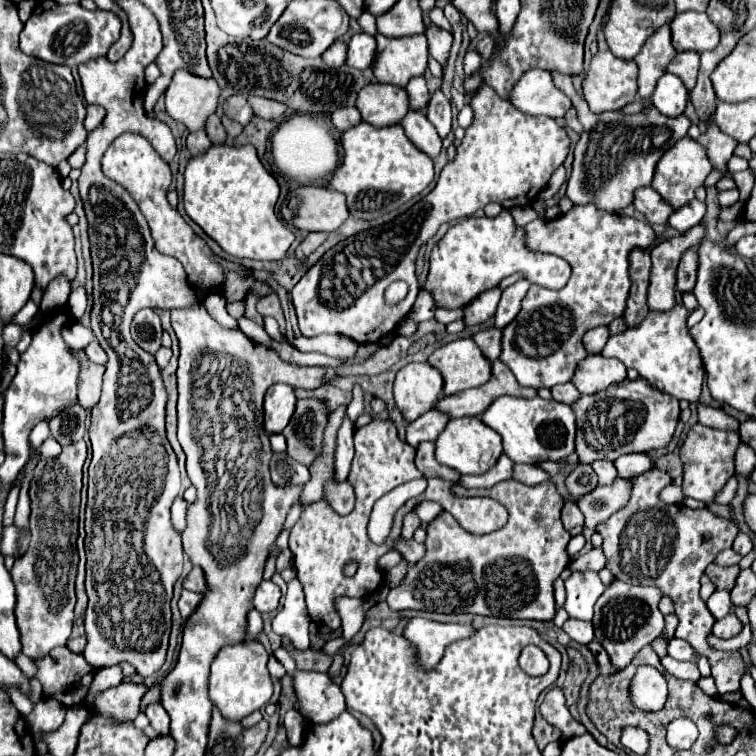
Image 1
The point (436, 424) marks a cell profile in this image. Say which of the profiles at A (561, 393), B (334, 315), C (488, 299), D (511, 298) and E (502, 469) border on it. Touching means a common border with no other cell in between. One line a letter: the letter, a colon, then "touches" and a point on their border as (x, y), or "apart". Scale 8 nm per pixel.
A: apart
B: apart
C: apart
D: apart
E: apart

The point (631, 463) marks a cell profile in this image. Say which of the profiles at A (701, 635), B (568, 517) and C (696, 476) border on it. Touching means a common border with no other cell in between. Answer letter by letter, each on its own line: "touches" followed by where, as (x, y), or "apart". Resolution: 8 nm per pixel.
A: touches (642, 473)
B: apart
C: apart

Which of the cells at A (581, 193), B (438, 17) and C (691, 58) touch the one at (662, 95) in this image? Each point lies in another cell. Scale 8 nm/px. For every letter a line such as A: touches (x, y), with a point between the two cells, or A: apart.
A: touches (662, 113)
B: apart
C: touches (679, 79)

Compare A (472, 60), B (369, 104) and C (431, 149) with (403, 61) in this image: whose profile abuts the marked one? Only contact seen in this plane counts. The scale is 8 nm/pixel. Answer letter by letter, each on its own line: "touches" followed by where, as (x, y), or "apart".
A: apart
B: touches (391, 84)
C: apart

